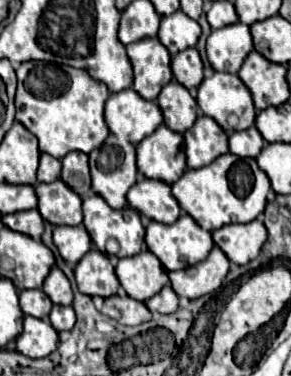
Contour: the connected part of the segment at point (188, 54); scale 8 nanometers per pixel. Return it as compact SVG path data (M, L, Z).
M189 47L189 49L173 55L171 71L183 87L195 89L203 79L203 63L201 63L199 51L195 47Z

